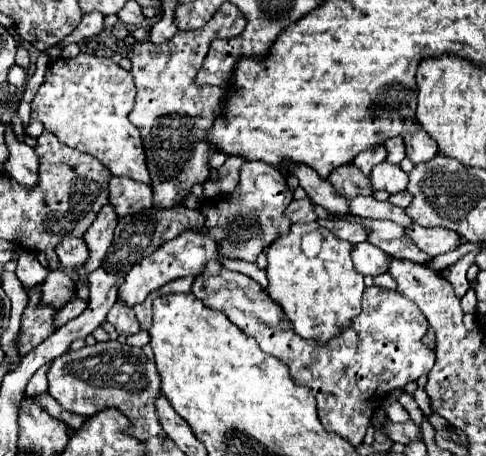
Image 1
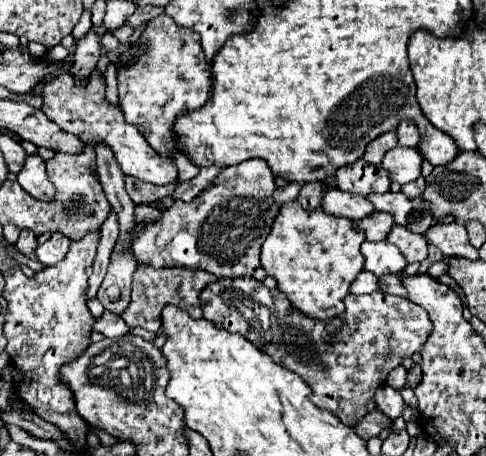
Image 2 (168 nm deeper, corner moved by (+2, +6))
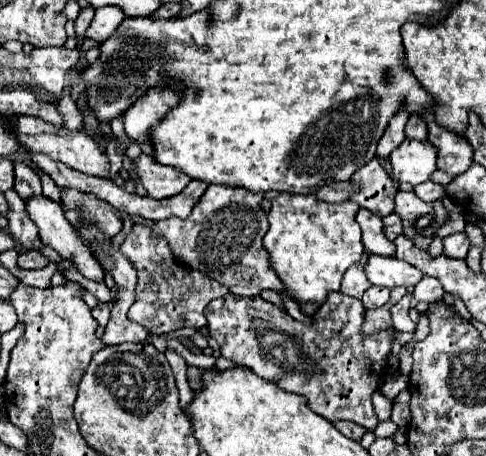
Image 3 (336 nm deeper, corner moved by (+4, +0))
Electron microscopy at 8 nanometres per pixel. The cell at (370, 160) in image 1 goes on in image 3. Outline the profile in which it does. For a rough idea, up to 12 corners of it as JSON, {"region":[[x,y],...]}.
{"region":[[398,111],[384,131],[376,157],[386,157],[406,139],[408,115]]}

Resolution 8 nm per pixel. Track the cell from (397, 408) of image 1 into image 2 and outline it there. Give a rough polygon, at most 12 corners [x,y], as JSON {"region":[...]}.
{"region":[[390,385],[376,391],[376,407],[390,419],[404,411],[400,391]]}

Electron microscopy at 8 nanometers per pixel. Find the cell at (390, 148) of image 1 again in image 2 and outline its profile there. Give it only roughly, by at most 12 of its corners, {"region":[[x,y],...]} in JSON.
{"region":[[412,119],[398,125],[398,143],[412,147],[420,141],[420,131]]}

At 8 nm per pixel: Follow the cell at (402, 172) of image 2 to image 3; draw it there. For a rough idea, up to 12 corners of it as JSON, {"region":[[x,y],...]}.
{"region":[[404,139],[390,153],[398,183],[424,183],[436,171],[428,141]]}

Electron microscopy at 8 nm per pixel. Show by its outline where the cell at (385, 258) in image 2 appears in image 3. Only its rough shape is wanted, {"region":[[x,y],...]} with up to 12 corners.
{"region":[[368,255],[372,285],[416,285],[424,273],[398,257]]}

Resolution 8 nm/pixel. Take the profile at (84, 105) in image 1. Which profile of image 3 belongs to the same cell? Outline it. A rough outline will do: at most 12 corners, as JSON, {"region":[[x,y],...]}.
{"region":[[152,155],[132,161],[148,197],[178,195],[190,181]]}

